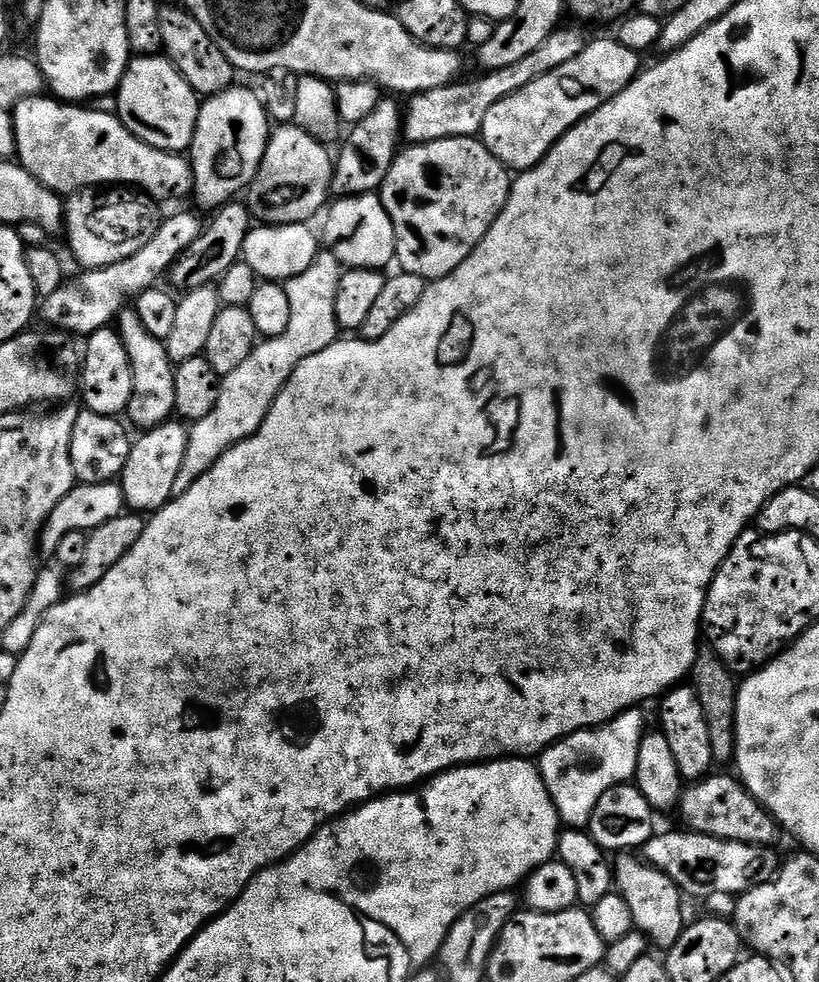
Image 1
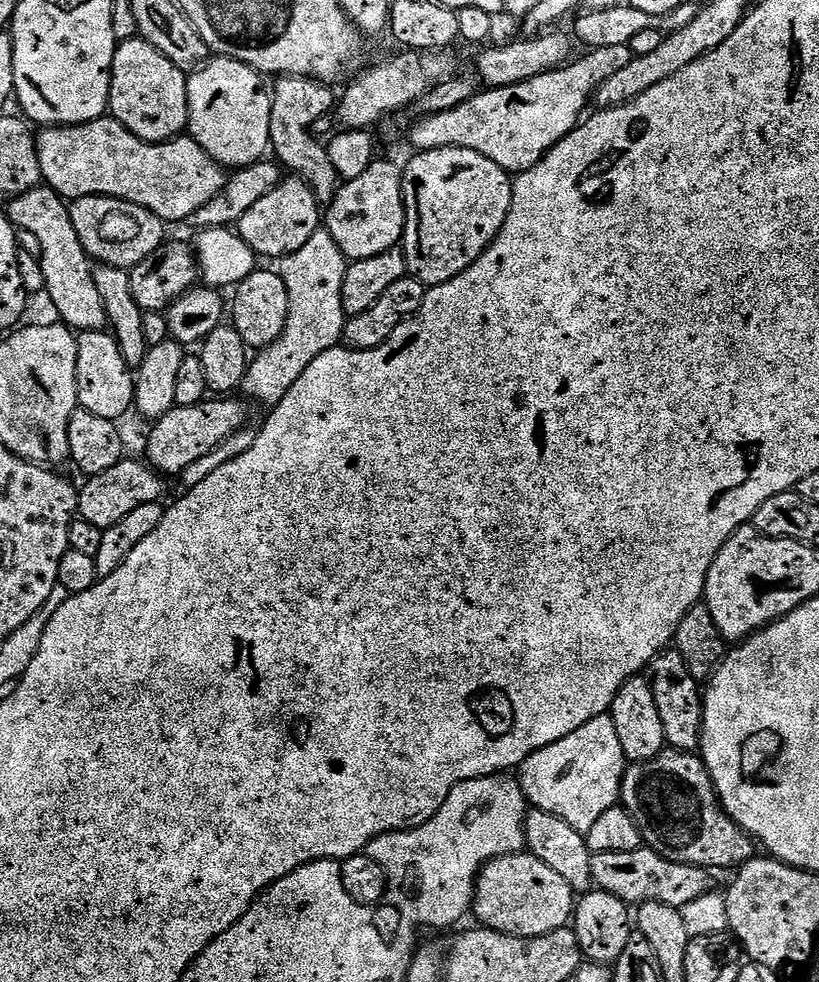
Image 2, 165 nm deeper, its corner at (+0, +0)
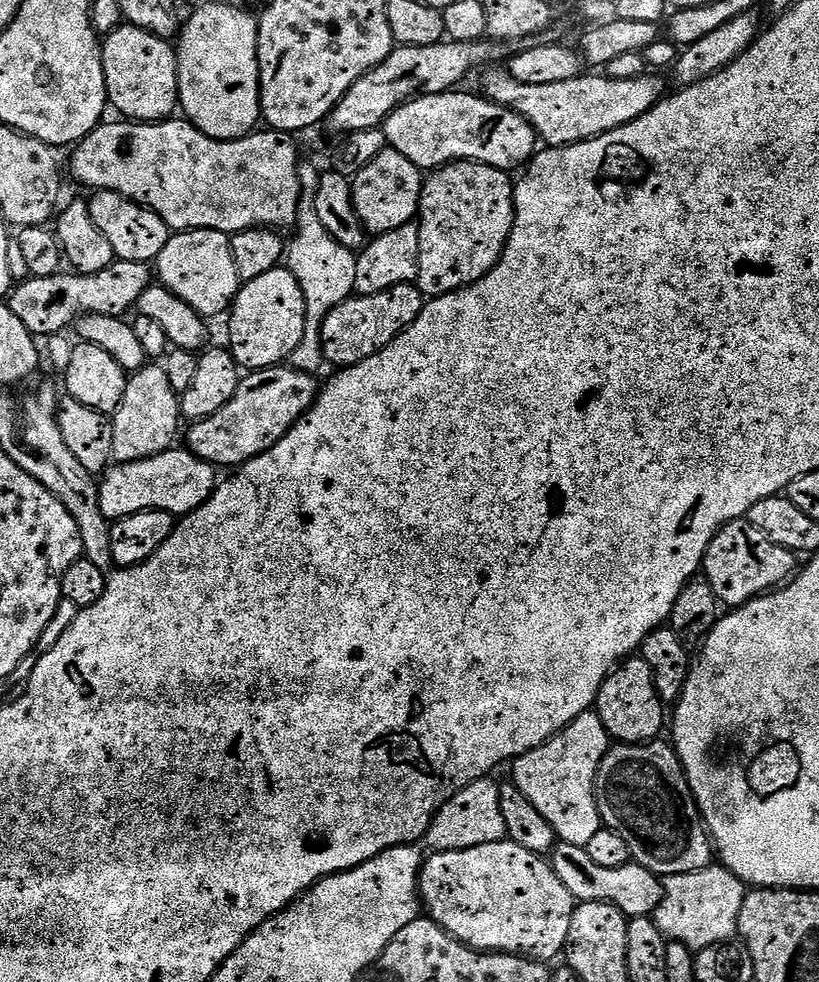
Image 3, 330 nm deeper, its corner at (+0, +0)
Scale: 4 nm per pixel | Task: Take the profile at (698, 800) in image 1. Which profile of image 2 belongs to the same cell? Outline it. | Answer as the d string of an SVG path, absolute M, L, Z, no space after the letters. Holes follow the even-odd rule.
M665 747L646 762L629 763L619 803L634 818L644 844L675 864L735 870L758 855L756 841L733 822L720 804L708 767L696 752Z

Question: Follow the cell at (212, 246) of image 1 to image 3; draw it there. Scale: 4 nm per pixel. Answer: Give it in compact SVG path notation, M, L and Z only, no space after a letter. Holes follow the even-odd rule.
M116 260L106 270L98 270L98 274L71 274L72 276L64 276L65 274L57 274L50 278L38 278L33 276L26 280L21 280L13 287L10 295L7 297L6 303L10 310L14 310L14 314L18 314L18 319L22 322L22 326L26 326L26 330L30 330L32 335L37 338L47 338L56 333L63 333L64 327L75 325L81 316L114 316L117 318L127 317L136 306L136 299L142 295L144 291L153 283L154 272L148 264L139 264L138 262L130 262L129 260Z

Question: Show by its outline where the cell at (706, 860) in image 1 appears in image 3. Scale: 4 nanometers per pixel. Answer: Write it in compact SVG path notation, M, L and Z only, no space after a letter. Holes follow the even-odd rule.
M563 842L557 843L550 853L550 863L554 874L566 890L578 902L606 902L613 904L622 914L633 916L652 916L664 897L664 880L656 876L646 866L629 862L622 866L597 866L584 848Z

